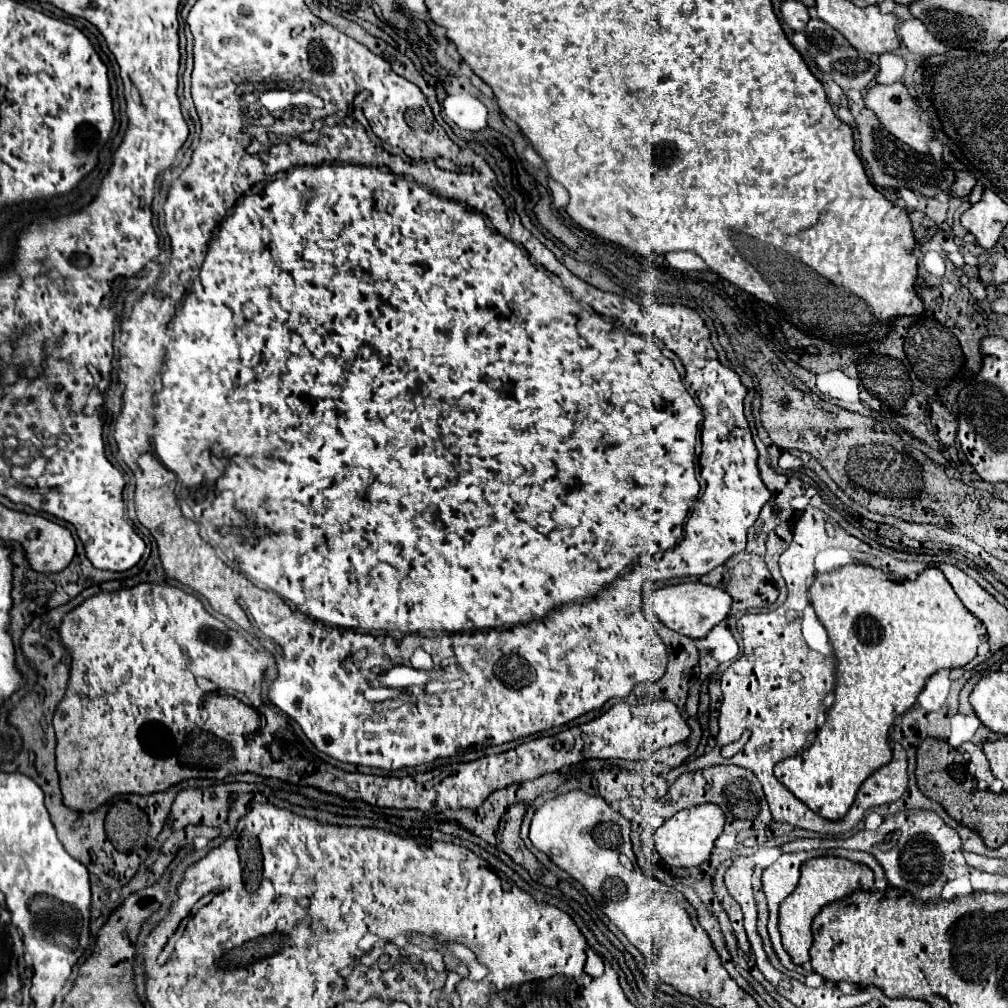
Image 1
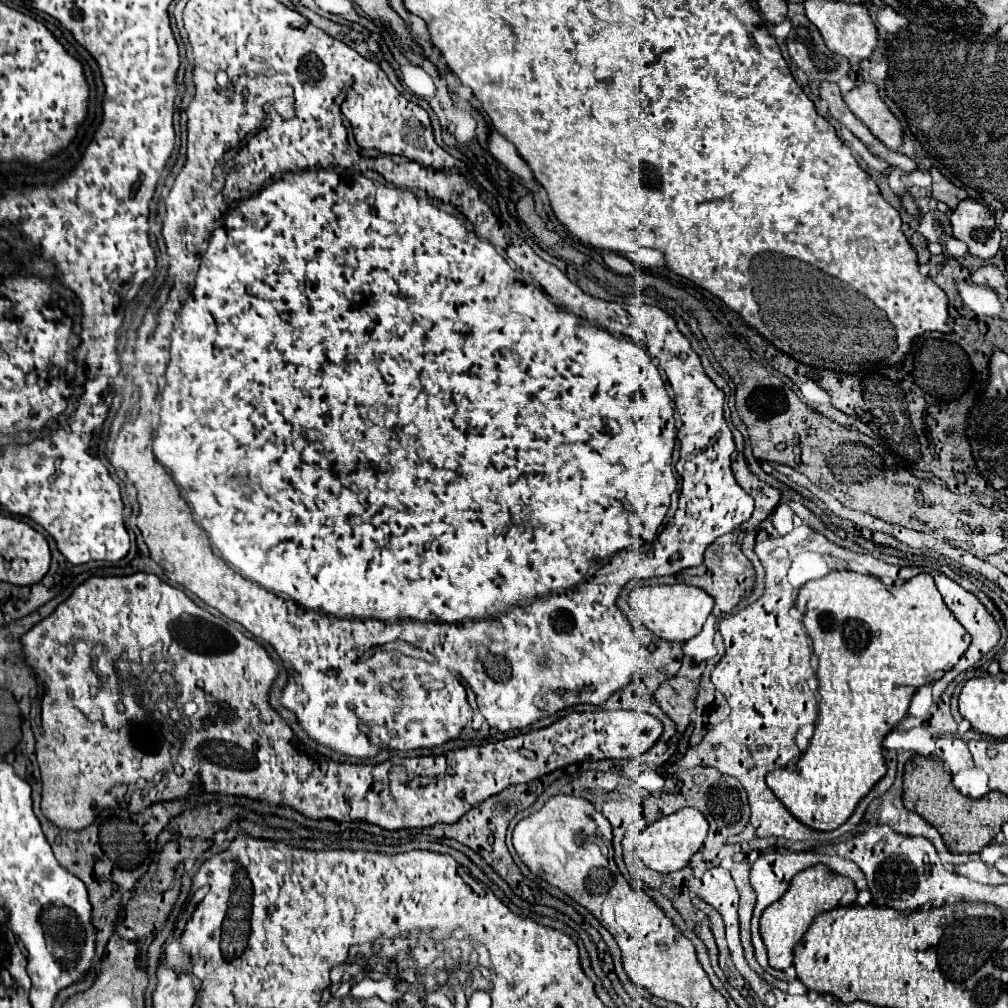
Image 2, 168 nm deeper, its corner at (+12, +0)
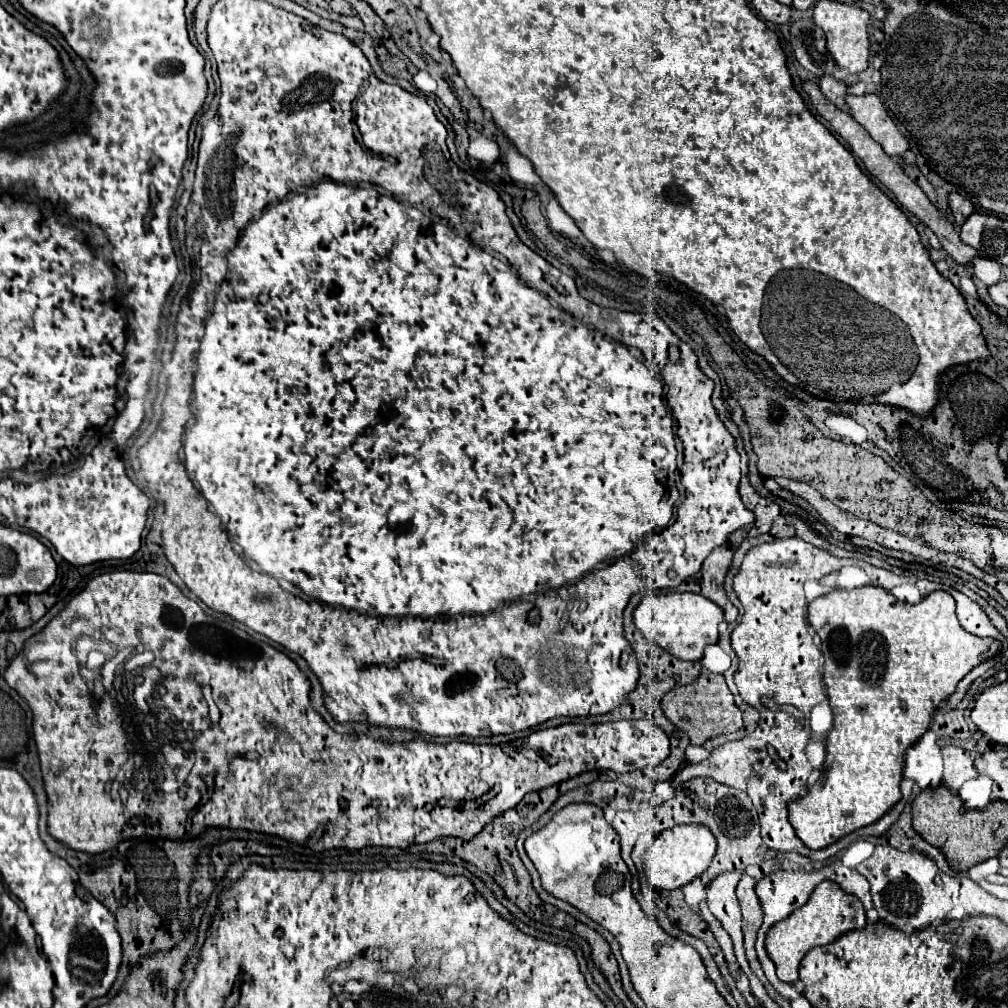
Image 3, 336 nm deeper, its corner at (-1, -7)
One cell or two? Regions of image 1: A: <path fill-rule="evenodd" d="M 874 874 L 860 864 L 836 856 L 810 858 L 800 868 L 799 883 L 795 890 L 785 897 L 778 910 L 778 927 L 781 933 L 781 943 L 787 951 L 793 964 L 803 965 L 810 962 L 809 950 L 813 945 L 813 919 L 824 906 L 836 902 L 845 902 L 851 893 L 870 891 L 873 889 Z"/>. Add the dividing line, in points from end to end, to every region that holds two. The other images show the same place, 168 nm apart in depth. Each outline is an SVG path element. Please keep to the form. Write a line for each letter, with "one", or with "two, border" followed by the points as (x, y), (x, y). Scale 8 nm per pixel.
A: one

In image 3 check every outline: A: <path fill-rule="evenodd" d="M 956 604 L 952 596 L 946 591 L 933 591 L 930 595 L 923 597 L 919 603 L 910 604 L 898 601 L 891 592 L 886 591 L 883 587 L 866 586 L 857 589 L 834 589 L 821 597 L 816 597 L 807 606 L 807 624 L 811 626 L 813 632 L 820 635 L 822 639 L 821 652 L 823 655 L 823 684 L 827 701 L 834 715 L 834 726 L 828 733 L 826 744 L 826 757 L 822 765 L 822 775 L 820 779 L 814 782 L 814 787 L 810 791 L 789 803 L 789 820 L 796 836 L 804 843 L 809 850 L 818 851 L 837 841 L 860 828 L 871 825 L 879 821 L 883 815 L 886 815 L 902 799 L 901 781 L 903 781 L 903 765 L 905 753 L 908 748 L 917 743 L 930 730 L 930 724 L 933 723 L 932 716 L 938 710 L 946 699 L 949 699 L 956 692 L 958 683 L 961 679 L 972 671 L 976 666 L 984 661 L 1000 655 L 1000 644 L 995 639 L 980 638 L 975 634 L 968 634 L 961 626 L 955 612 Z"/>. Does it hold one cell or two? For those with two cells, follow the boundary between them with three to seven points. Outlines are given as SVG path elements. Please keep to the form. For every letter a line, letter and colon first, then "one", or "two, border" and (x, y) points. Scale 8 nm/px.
A: one

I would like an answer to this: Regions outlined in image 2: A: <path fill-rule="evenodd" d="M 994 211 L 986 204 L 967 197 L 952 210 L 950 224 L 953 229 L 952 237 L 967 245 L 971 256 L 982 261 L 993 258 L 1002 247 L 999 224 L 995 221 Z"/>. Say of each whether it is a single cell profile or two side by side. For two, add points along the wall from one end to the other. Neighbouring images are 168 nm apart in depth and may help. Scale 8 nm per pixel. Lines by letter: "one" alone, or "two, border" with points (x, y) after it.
A: one

